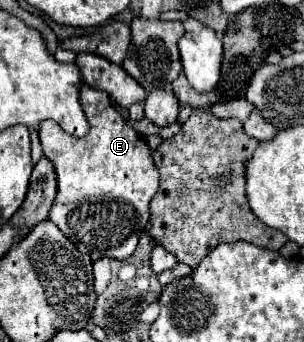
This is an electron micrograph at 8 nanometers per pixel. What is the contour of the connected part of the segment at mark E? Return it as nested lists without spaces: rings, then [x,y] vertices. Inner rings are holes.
[[[86,83],[80,85],[80,103],[84,109],[84,115],[90,123],[88,135],[74,139],[68,135],[60,125],[54,121],[42,121],[38,127],[38,137],[42,143],[44,157],[54,165],[56,179],[58,179],[58,195],[50,209],[48,219],[84,253],[90,253],[92,261],[98,261],[100,257],[110,259],[128,259],[140,239],[140,233],[148,225],[150,213],[148,203],[158,191],[158,169],[152,161],[150,149],[142,135],[134,131],[120,115],[120,111],[112,105],[108,93],[98,91]]]

